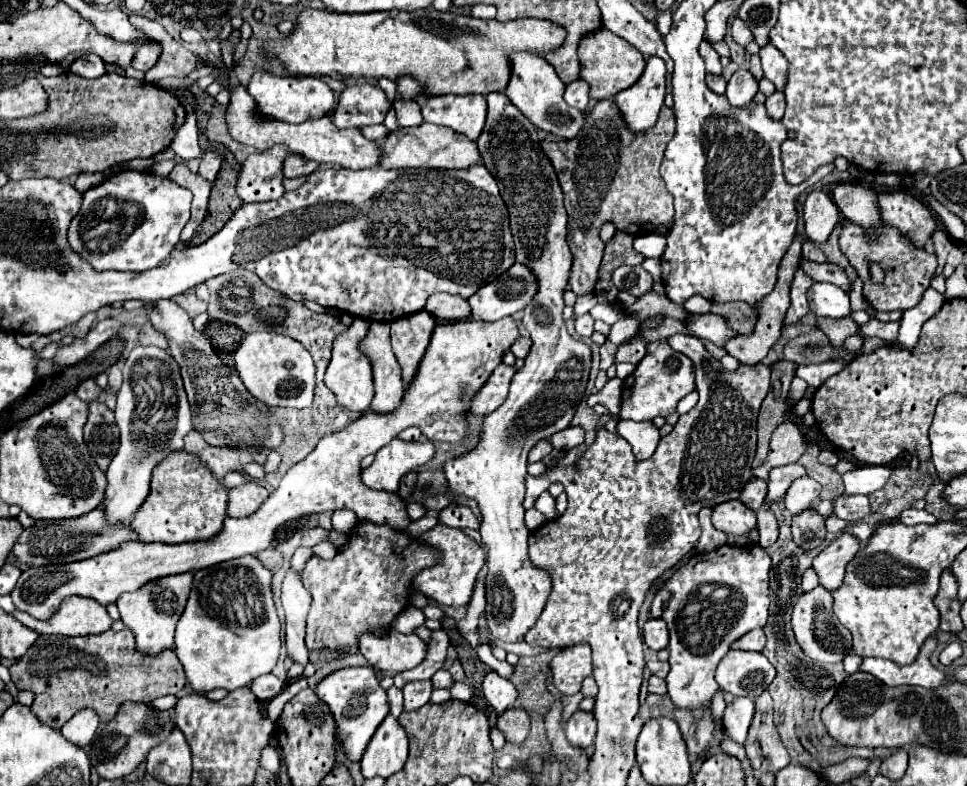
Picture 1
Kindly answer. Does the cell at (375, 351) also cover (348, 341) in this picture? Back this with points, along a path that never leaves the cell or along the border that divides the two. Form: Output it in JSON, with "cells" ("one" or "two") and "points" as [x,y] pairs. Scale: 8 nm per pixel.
{"cells":"two","points":[[370,321],[366,336],[359,344],[359,350],[364,352],[365,356],[370,360],[373,371],[375,395],[370,409]]}

